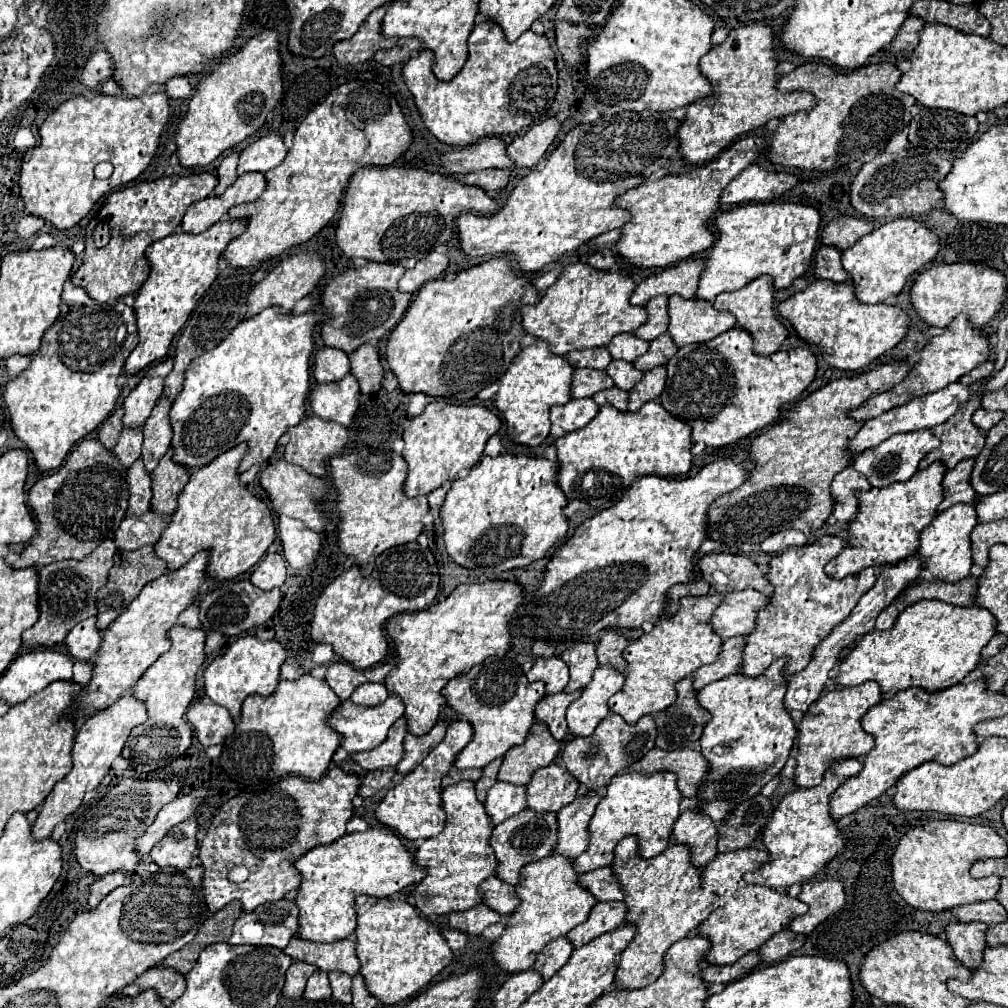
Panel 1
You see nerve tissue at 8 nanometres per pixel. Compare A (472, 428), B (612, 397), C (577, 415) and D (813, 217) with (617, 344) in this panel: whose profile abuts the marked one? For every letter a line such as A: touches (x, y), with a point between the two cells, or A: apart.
A: apart
B: apart
C: apart
D: apart

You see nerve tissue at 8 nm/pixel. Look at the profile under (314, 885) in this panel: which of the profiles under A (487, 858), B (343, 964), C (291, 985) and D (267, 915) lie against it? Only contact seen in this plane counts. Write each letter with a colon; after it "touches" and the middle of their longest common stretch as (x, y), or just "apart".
A: touches (420, 867)
B: touches (323, 942)
C: apart
D: touches (298, 915)

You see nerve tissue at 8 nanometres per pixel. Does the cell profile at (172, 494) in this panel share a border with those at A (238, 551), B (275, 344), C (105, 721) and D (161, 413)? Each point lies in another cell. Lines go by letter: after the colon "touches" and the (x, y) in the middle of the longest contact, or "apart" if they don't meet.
A: touches (182, 490)
B: touches (179, 462)
C: apart
D: touches (160, 458)

